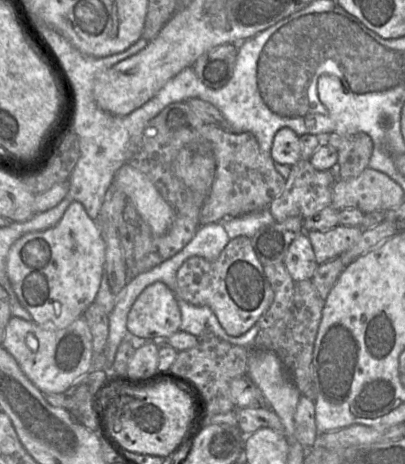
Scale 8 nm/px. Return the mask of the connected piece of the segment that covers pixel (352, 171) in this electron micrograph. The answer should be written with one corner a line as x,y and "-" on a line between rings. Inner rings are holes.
365,133
349,135
330,134
321,139
322,145
333,147
337,154
336,172
340,172
343,179
358,176
365,168
373,152
373,142

